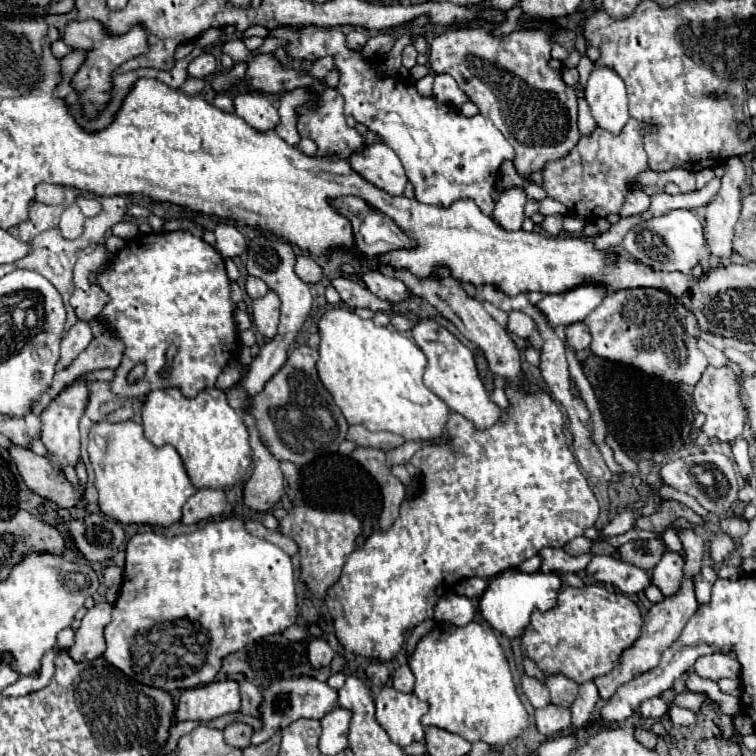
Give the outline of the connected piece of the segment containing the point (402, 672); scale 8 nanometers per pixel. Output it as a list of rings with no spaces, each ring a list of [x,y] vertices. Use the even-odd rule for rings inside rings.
[[[400,666],[392,676],[392,686],[400,692],[412,692],[414,690],[414,674],[408,666]]]

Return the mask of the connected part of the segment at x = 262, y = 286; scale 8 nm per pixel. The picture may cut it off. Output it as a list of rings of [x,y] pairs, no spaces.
[[[246,278],[246,294],[254,300],[258,296],[264,296],[268,292],[268,286],[260,278]]]

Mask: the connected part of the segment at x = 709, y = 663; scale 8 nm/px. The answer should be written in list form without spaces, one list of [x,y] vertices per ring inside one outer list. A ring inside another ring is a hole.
[[[710,654],[696,660],[694,672],[700,678],[710,678],[710,680],[740,678],[740,662],[730,654]]]

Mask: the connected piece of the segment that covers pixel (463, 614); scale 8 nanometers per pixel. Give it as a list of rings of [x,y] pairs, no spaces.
[[[448,594],[448,596],[440,598],[440,602],[436,604],[434,620],[448,622],[454,626],[466,626],[468,622],[474,620],[474,614],[476,614],[476,608],[470,598],[458,596],[458,594]]]

